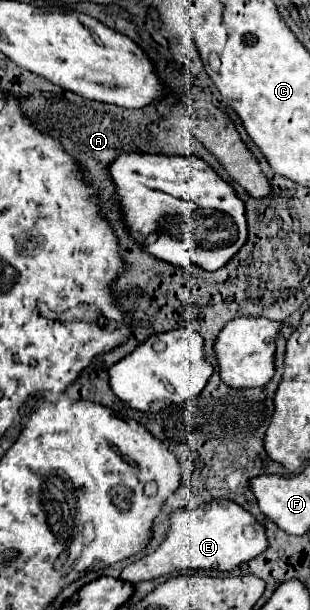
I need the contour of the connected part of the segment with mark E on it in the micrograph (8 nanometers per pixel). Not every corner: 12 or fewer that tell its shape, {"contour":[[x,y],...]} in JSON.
{"contour":[[231,500],[177,510],[165,542],[121,580],[231,572],[269,548]]}

